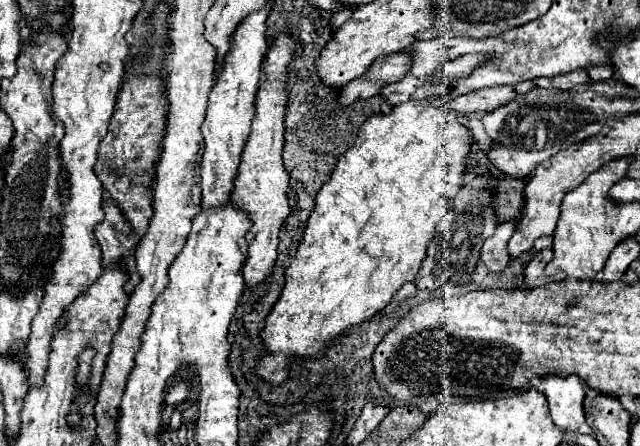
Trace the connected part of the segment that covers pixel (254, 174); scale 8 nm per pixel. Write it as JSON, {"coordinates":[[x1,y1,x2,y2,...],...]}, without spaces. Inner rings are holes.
{"coordinates":[[278,35,272,47,268,49,268,55,264,59,262,71,266,73,266,81,258,89,256,97,256,115,252,121,252,133,248,137,248,143,244,147,236,189,232,193,232,205,242,209,250,221,252,227,244,235,248,241,248,259,242,267,242,275,246,281,246,287,262,283,274,269,276,263,276,247,278,247,278,231,286,217,290,215,288,207,288,173,282,163,282,147,284,147,284,113,286,113,286,89,284,89,284,71,288,69,288,63,294,57,294,43,288,35]]}

